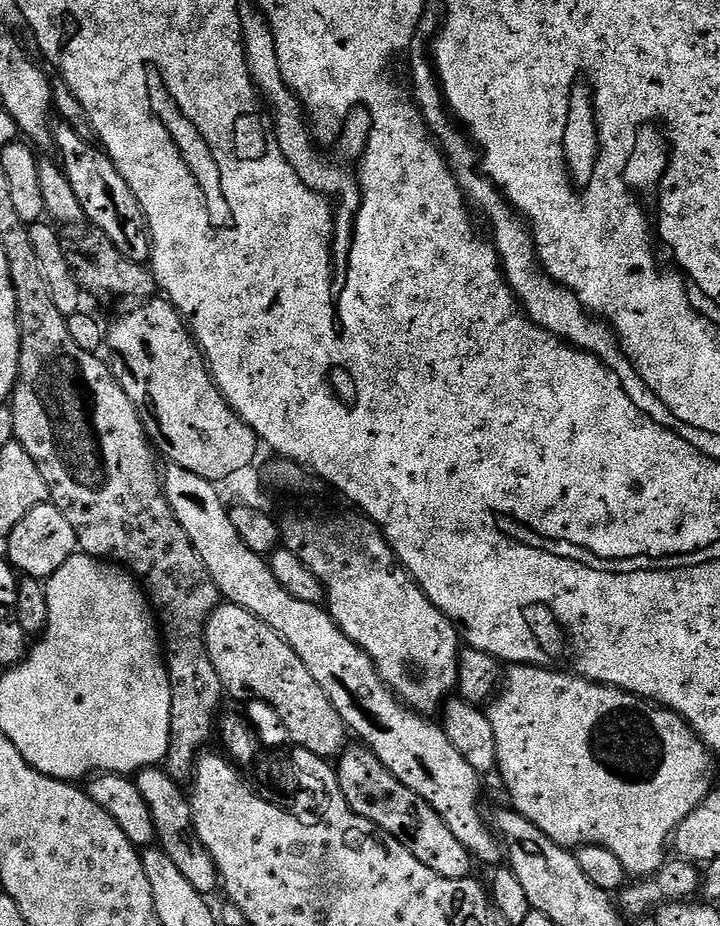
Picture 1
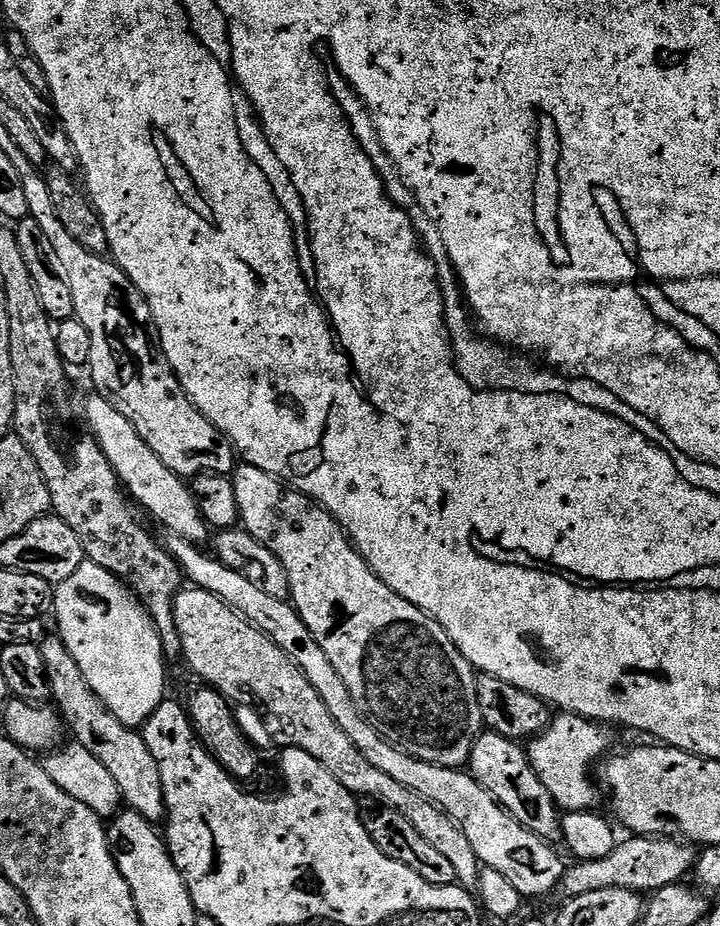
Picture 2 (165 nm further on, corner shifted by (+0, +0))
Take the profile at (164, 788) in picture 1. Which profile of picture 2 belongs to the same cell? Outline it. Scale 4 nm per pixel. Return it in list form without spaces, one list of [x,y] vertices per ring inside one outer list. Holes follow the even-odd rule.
[[[59,634],[45,635],[40,641],[40,653],[42,662],[46,662],[46,676],[48,685],[52,690],[51,699],[56,700],[55,707],[62,715],[67,729],[72,732],[71,739],[75,743],[86,746],[106,770],[110,770],[110,775],[114,777],[114,782],[118,782],[121,801],[131,811],[142,814],[142,818],[153,822],[160,822],[165,819],[168,807],[164,801],[164,787],[162,786],[162,770],[150,754],[150,746],[146,746],[143,735],[135,728],[127,728],[90,690],[90,682],[86,682],[86,674],[82,674],[82,666],[74,662],[74,654],[66,650]]]

